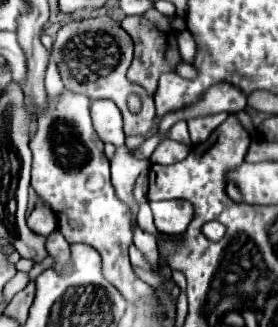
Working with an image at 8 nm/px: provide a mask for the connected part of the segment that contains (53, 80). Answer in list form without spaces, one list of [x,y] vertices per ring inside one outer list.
[[[50,57],[50,63],[48,63],[48,69],[46,69],[46,79],[44,79],[44,83],[46,83],[46,91],[48,91],[52,97],[60,95],[62,89],[64,89],[64,83],[62,83],[62,79],[60,79],[60,73],[58,73],[56,63],[52,61],[52,57]]]

